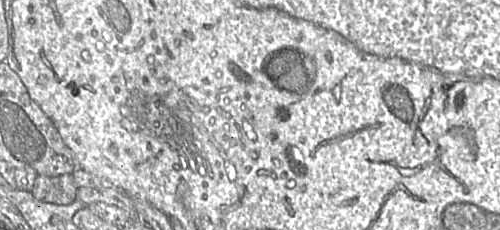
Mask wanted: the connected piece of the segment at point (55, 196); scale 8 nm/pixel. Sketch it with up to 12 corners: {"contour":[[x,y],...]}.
{"contour":[[72,174],[38,175],[31,193],[41,202],[68,205],[77,198]]}

